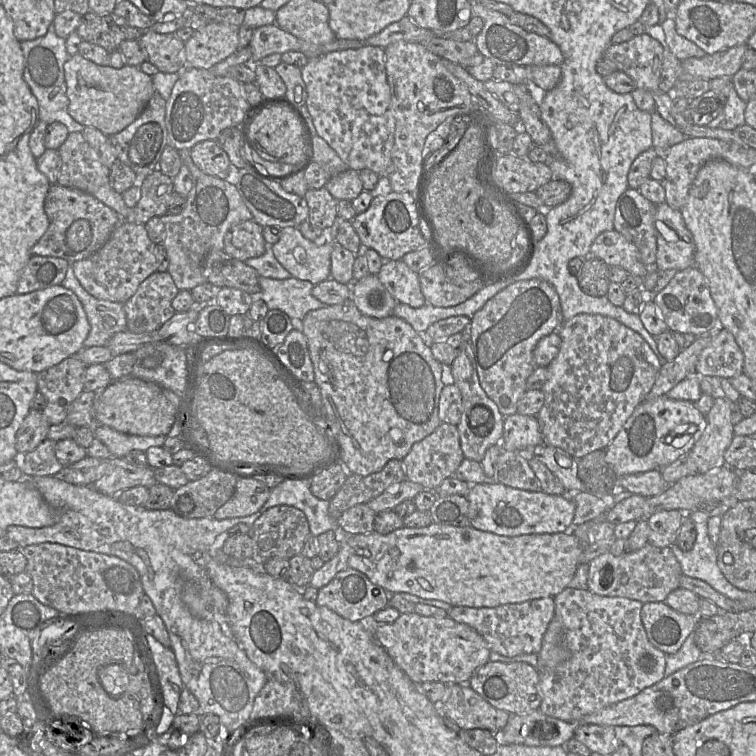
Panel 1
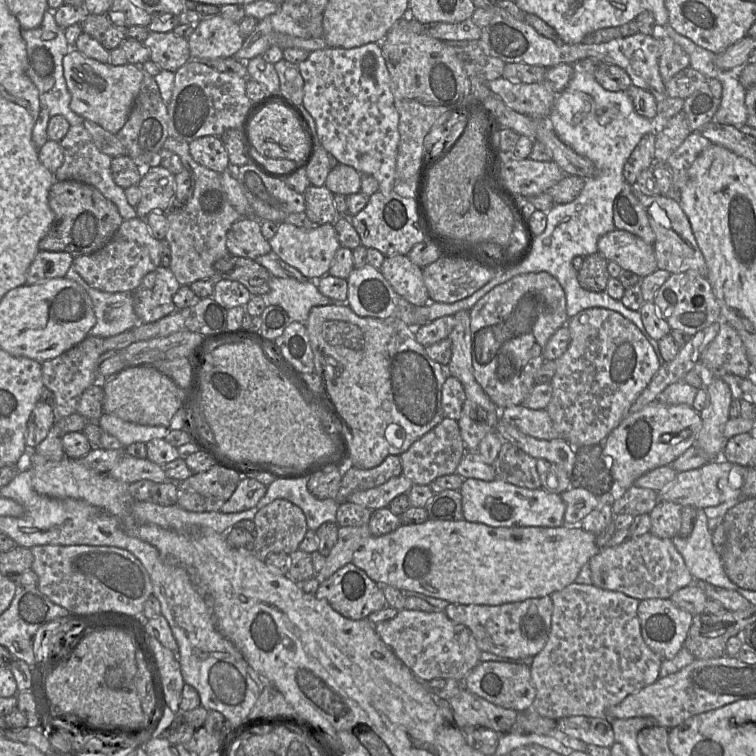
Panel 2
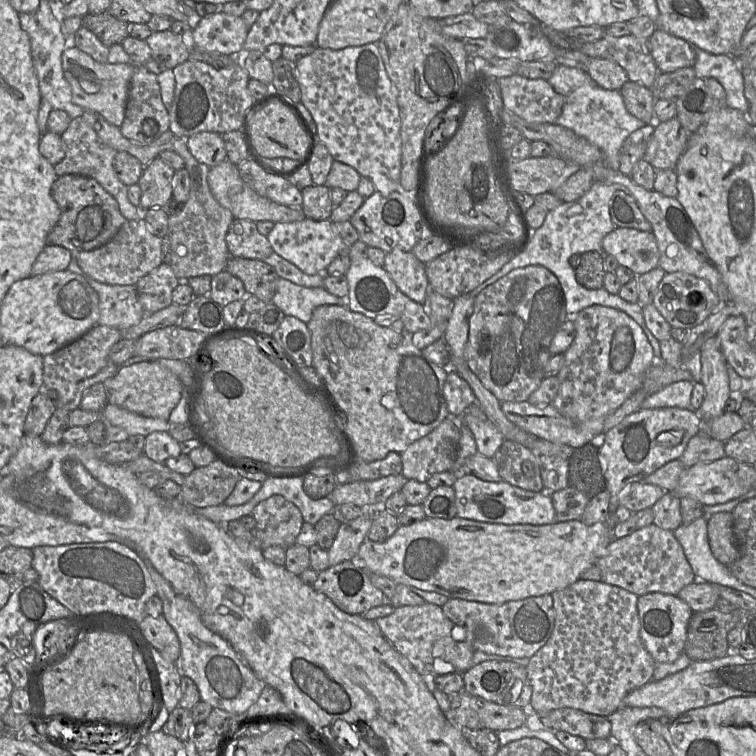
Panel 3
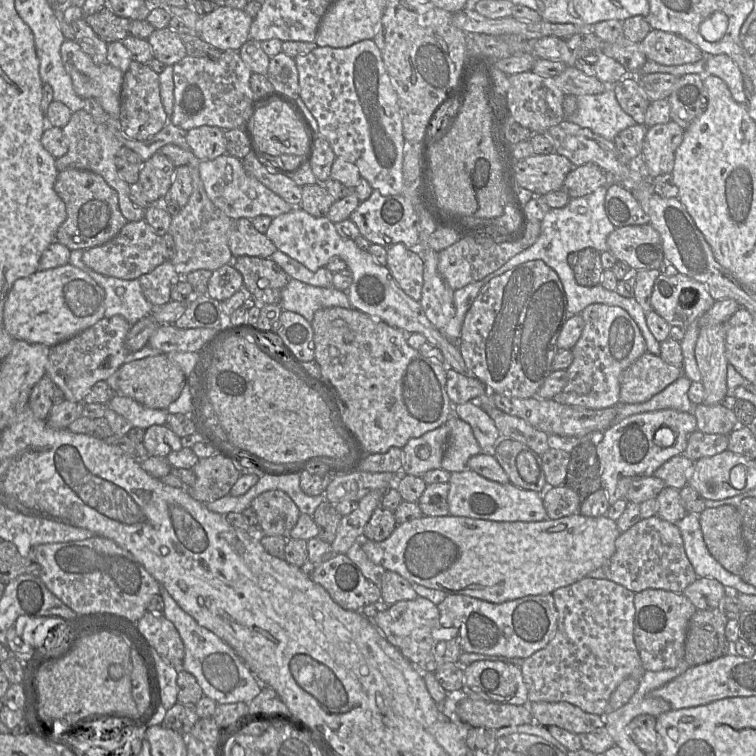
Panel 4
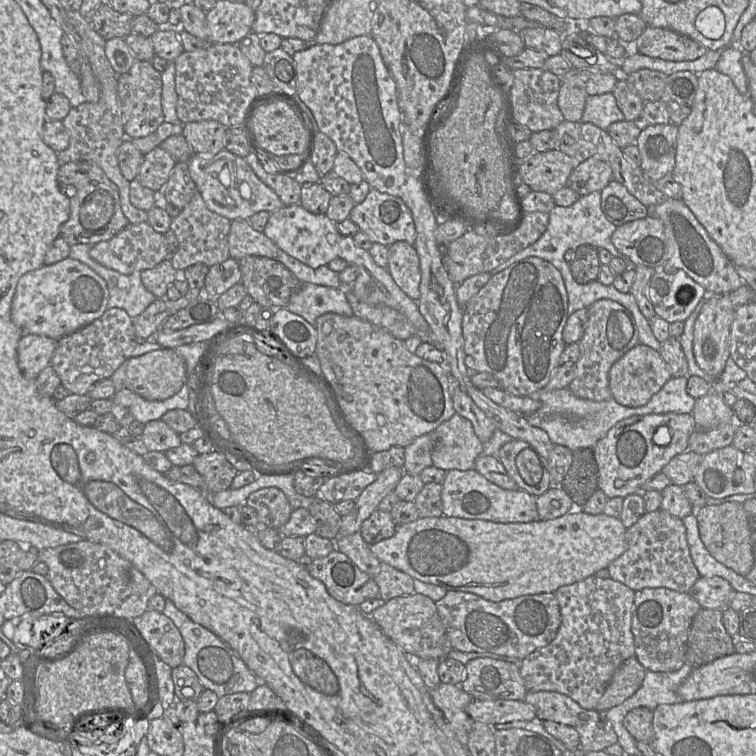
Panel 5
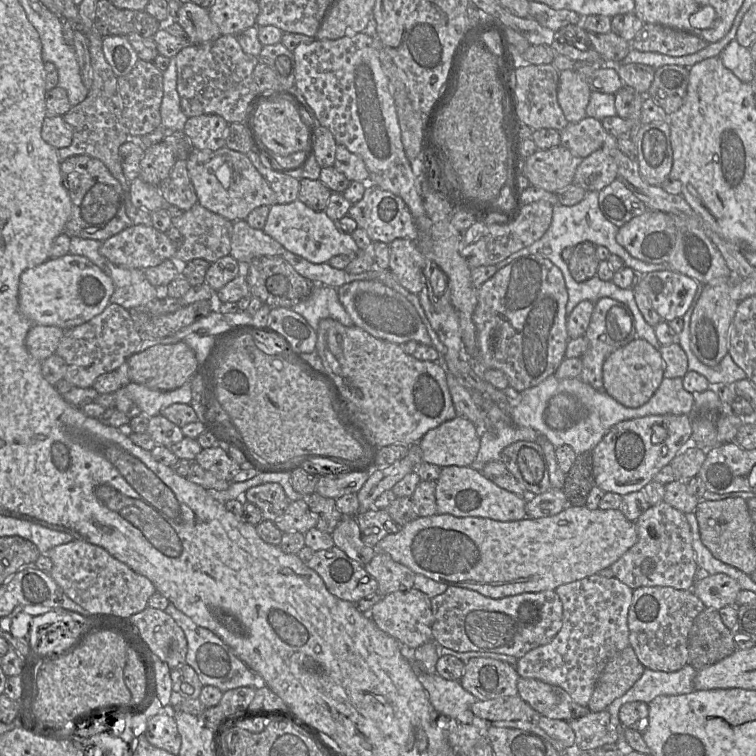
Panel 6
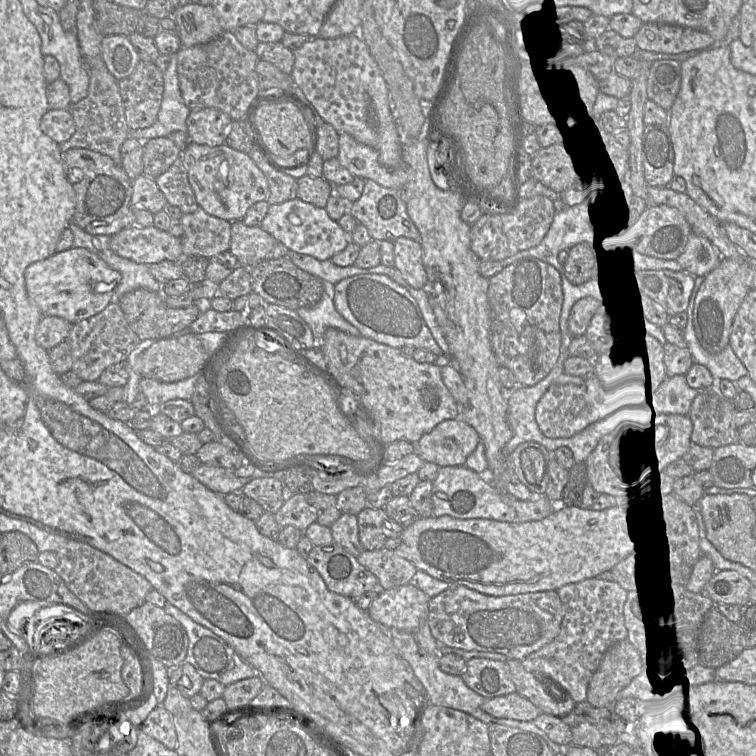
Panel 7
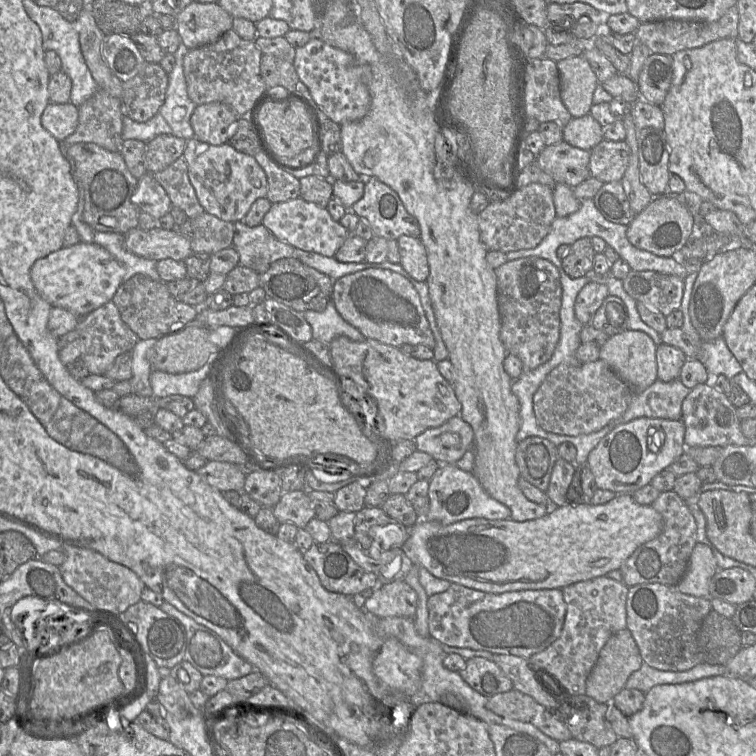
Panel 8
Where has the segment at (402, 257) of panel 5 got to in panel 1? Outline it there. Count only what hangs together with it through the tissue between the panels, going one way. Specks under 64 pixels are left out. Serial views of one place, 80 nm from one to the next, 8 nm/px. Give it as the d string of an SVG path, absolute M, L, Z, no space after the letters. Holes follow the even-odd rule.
M384 260L377 277L396 302L413 308L419 308L426 303L419 274L412 271L402 260Z

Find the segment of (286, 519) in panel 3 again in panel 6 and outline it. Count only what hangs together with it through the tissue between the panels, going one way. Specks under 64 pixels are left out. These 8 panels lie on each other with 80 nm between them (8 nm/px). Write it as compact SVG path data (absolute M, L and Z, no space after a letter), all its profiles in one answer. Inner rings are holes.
M267 482L249 488L242 497L258 506L265 520L275 521L286 511L290 500L279 483Z

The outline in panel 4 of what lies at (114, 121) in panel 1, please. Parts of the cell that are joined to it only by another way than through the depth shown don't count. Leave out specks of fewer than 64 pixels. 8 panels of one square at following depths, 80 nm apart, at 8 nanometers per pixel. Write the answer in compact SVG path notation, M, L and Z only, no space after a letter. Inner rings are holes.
M71 39L62 43L61 58L76 94L82 99L94 98L110 117L119 119L124 73L109 63L95 64Z

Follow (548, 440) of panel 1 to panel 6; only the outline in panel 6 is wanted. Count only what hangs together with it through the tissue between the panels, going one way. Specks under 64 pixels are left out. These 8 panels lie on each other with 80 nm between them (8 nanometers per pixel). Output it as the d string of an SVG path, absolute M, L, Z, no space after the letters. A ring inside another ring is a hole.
M601 298L594 303L591 319L584 336L588 340L588 348L581 356L582 371L579 378L596 390L603 390L602 368L606 358L618 348L638 338L633 313L626 304L618 300Z

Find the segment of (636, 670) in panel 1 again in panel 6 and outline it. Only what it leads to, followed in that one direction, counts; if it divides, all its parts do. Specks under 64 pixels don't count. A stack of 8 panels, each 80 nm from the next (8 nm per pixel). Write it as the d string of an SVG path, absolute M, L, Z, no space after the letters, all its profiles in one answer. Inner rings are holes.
M594 574L563 584L554 591L563 605L562 627L549 643L536 647L519 658L516 670L520 677L534 678L561 687L570 694L576 703L588 706L596 683L607 662L616 653L630 645L628 611L632 602L633 590L615 577L605 578Z

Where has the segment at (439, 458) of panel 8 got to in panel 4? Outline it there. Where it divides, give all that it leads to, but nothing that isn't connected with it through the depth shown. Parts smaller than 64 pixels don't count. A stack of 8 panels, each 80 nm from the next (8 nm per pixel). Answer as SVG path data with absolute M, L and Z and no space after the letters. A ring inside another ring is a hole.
M452 414L446 421L448 427L448 442L445 449L441 469L450 473L467 469L468 460L482 452L474 437L470 425Z

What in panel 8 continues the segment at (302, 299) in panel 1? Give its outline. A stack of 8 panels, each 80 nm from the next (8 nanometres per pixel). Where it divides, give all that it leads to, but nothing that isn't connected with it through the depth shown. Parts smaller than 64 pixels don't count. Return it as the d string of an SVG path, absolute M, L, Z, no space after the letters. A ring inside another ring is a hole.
M332 300L322 312L306 310L303 317L312 329L312 339L329 344L337 336L346 336L353 341L363 341L364 335L346 322L336 310Z

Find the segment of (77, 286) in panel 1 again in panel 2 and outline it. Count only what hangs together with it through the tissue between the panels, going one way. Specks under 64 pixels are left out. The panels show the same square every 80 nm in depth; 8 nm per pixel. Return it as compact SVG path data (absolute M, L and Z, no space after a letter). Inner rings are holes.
M73 264L70 265L65 277L79 284L92 300L96 324L89 335L105 339L131 330L139 324L133 308L132 292L99 291L79 275Z

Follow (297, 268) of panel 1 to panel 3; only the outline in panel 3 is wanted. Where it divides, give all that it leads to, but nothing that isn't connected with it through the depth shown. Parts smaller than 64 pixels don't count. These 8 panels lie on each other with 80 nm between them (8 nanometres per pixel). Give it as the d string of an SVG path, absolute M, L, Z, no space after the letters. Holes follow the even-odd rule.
M305 217L300 221L274 223L267 239L275 253L308 275L324 273L325 276L331 261L340 252L347 252L349 249L329 219L318 221Z

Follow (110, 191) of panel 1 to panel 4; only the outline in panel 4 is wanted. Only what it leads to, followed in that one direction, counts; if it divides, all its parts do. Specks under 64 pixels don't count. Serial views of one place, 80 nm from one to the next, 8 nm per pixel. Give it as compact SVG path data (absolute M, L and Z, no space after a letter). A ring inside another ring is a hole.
M84 109L72 113L69 122L62 128L68 141L68 151L55 160L58 172L67 169L92 171L104 178L107 184L118 194L120 211L128 222L145 220L146 209L135 206L130 200L130 185L118 174L115 158L122 144L105 124L95 122L92 116Z

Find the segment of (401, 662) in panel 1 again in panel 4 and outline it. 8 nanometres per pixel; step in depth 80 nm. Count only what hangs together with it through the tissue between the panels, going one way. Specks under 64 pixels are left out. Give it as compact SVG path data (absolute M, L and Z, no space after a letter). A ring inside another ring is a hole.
M418 596L414 600L398 601L374 618L375 625L390 644L410 661L420 672L435 672L445 663L458 663L464 652L460 645L460 632L440 623L438 606Z

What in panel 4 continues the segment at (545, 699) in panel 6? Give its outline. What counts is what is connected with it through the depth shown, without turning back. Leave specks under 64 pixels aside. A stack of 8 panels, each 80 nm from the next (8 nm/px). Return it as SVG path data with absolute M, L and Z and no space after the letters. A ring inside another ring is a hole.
M530 702L533 721L543 726L555 725L576 734L605 727L604 716L583 711L569 702Z

